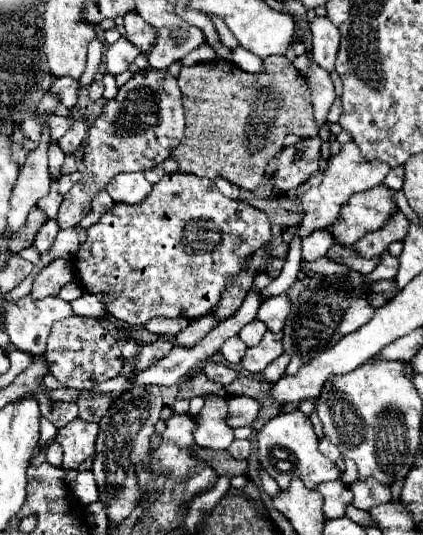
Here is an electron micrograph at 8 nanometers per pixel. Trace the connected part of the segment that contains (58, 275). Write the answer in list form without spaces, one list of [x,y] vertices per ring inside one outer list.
[[[53,260],[49,266],[45,266],[35,282],[33,282],[33,290],[31,296],[35,300],[39,298],[47,298],[47,296],[57,296],[61,286],[73,280],[73,264],[69,260]]]

